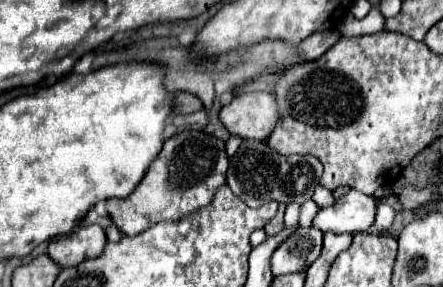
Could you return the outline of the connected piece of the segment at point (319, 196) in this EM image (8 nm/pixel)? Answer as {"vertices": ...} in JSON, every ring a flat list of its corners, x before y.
{"vertices":[[318,186,318,188,316,188,312,200,314,200,320,208,324,208,324,206,332,206,332,204,334,204,334,196,332,196,332,192,326,190,324,186]]}

